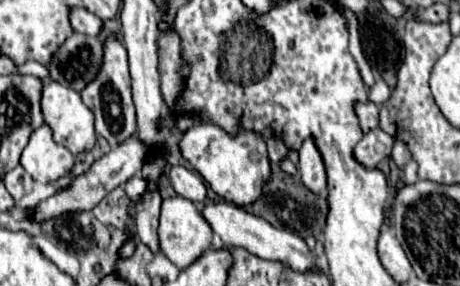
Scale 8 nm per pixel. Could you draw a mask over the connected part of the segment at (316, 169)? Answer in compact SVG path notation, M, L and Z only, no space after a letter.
M306 139L298 153L300 153L298 171L300 171L300 179L302 179L304 187L308 191L312 191L314 195L320 195L326 189L326 171L324 171L322 157L320 157L316 145L312 143L312 139Z

